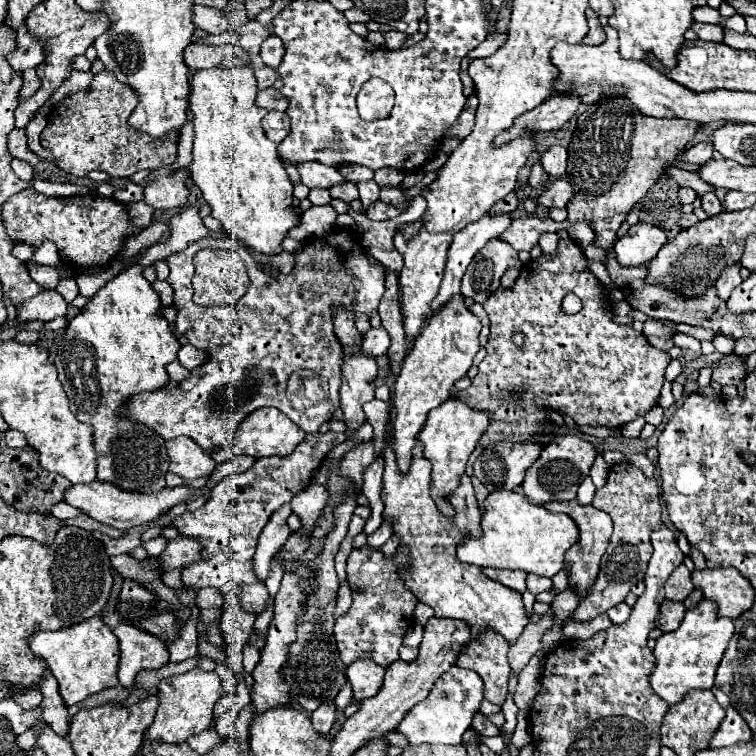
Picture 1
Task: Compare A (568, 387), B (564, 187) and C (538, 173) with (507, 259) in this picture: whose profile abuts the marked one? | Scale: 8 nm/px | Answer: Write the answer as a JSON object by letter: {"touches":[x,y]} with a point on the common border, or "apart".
{"A":{"touches":[491,295]},"B":"apart","C":"apart"}

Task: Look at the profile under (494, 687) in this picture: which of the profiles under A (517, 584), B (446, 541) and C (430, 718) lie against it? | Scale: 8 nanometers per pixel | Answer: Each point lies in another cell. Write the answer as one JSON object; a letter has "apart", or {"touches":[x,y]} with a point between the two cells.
{"A":"apart","B":{"touches":[493,631]},"C":{"touches":[477,674]}}

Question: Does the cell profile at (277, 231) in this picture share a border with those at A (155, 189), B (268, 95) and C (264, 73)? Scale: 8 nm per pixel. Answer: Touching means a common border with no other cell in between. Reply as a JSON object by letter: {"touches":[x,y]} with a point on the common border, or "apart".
{"A":{"touches":[190,175]},"B":{"touches":[259,105]},"C":{"touches":[256,80]}}

